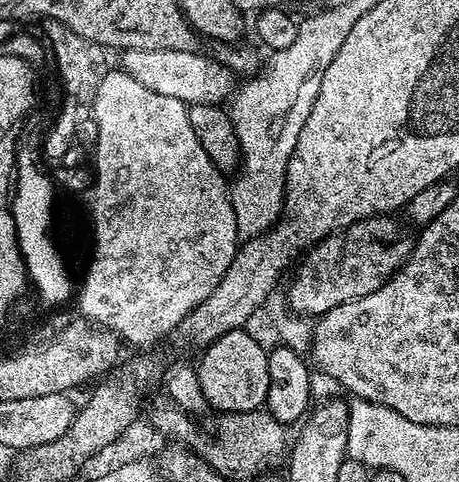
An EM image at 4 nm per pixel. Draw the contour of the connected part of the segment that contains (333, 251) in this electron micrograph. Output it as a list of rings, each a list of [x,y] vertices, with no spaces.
[[[378,215],[368,217],[362,221],[356,221],[318,241],[312,249],[308,250],[300,258],[296,266],[297,274],[289,285],[289,305],[297,315],[320,315],[331,311],[331,307],[339,307],[343,303],[351,303],[355,299],[363,299],[363,295],[371,295],[371,291],[379,291],[383,283],[393,278],[394,273],[405,264],[407,258],[413,253],[415,244],[414,234],[409,234],[403,226],[397,222],[393,215]]]

